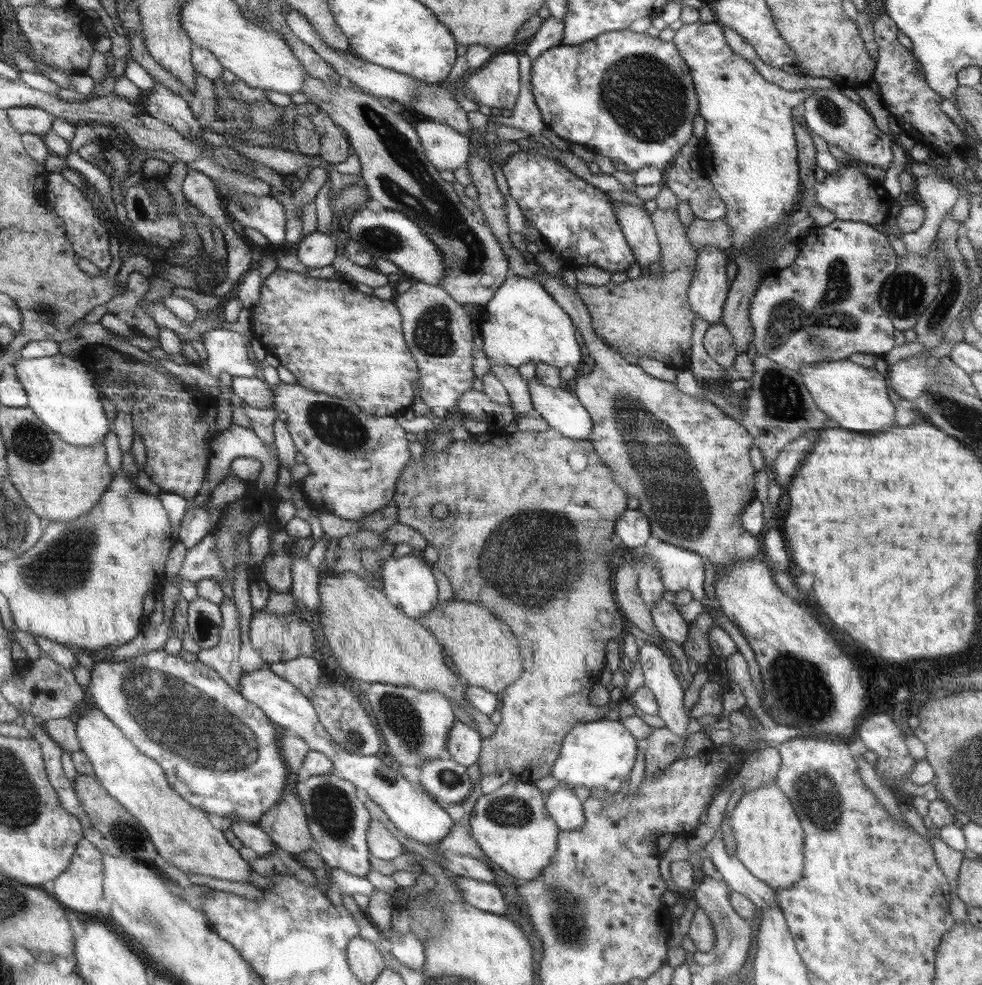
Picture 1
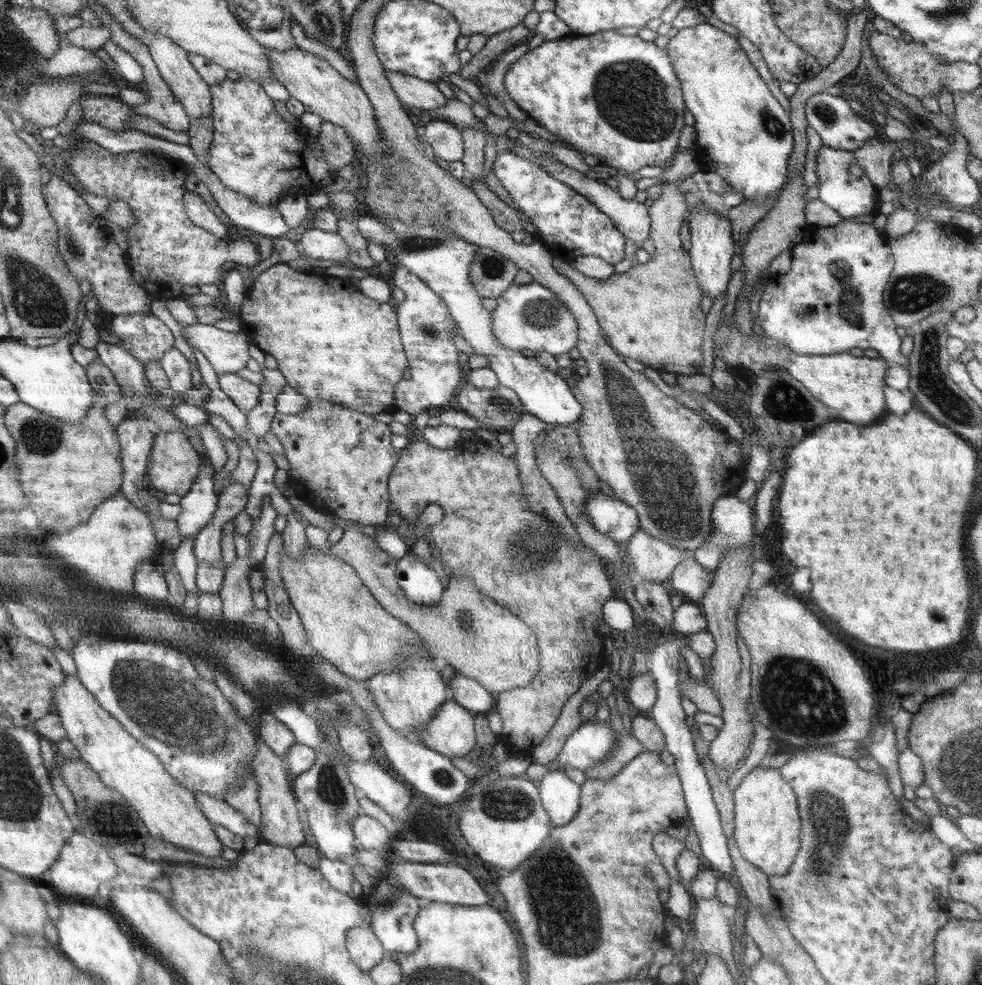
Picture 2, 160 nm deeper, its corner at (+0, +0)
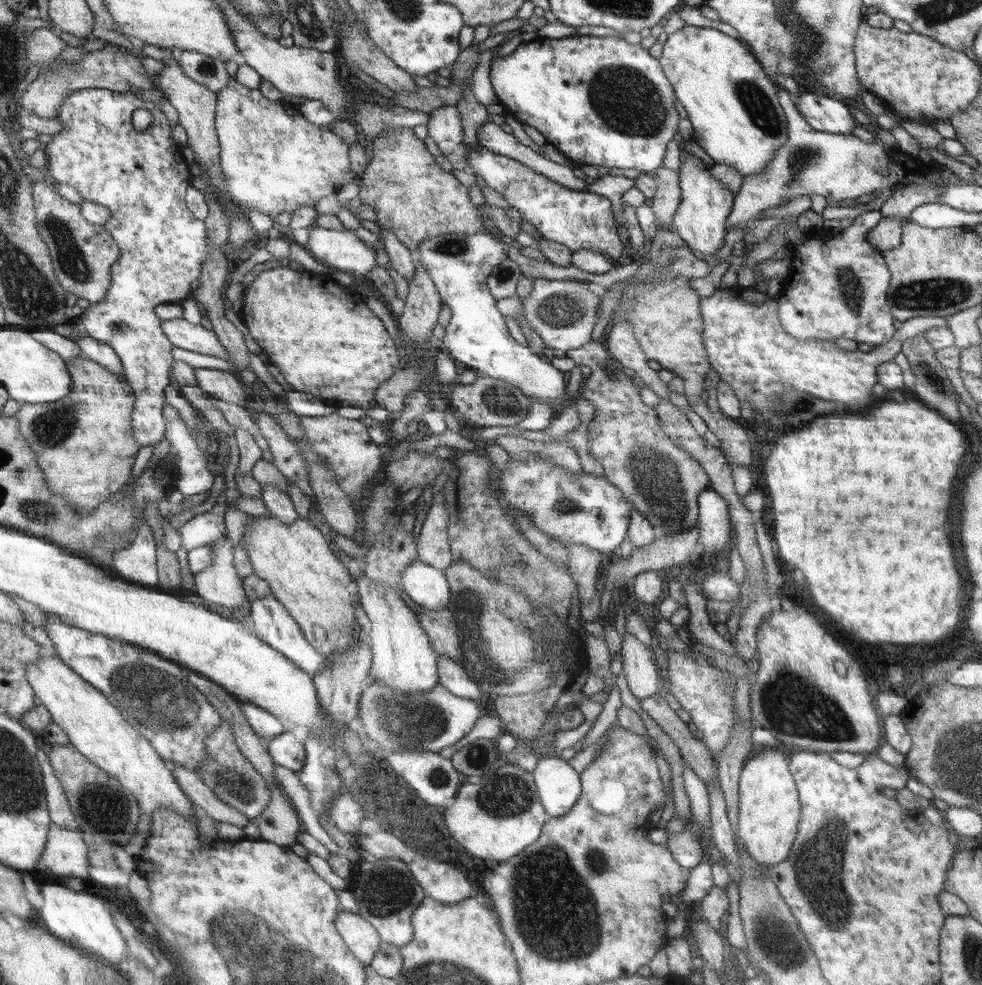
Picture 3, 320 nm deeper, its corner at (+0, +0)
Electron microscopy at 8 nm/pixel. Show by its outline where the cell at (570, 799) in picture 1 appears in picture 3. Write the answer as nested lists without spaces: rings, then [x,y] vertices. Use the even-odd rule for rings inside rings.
[[[559,755],[539,756],[531,773],[545,809],[553,817],[570,812],[582,794],[580,773]]]

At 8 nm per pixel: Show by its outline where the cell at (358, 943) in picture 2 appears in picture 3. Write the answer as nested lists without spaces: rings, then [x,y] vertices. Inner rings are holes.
[[[340,911],[335,916],[335,927],[347,943],[347,947],[360,961],[370,965],[382,942],[375,925],[359,913]]]

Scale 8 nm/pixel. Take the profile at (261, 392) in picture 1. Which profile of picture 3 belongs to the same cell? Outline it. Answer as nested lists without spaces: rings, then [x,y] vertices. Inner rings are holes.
[[[195,368],[197,386],[218,400],[242,407],[248,406],[251,387],[244,385],[237,374],[208,369]]]

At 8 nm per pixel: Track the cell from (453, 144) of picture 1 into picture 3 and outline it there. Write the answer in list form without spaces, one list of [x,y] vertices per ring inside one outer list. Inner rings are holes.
[[[442,106],[430,113],[427,123],[428,135],[448,155],[463,146],[464,132],[461,117],[456,106]]]

